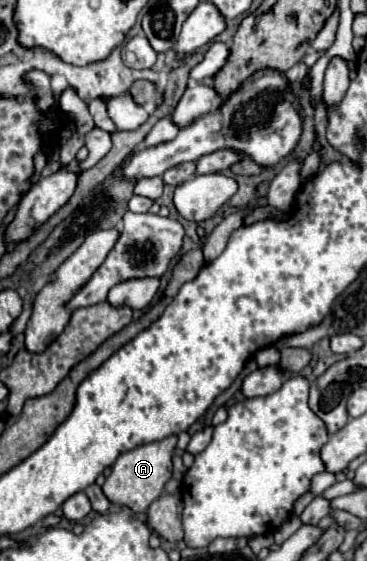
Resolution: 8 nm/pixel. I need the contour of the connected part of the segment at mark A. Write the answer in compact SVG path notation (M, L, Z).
M171 435L161 441L147 443L123 453L111 467L111 475L105 479L103 485L103 493L109 497L109 501L113 505L133 509L133 513L143 513L163 493L163 485L171 479L171 471L173 471L171 457L175 445L177 445L177 437Z

